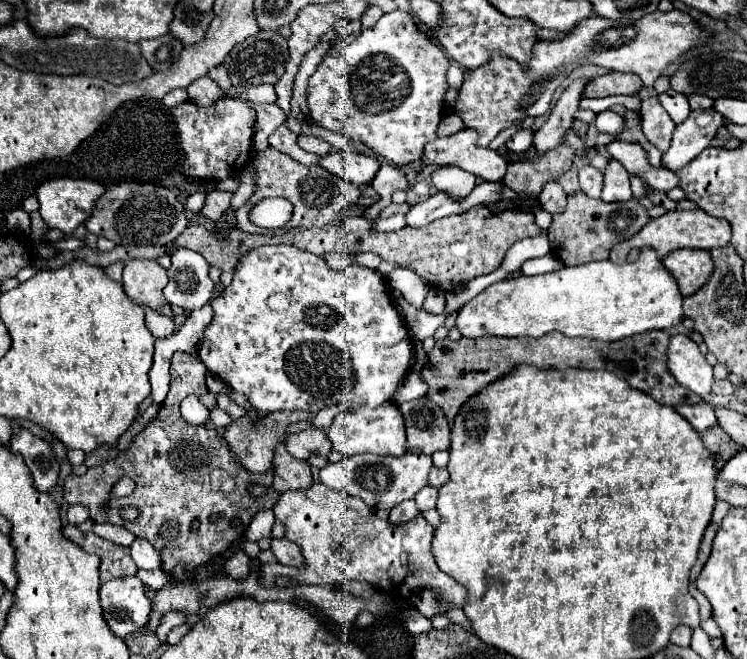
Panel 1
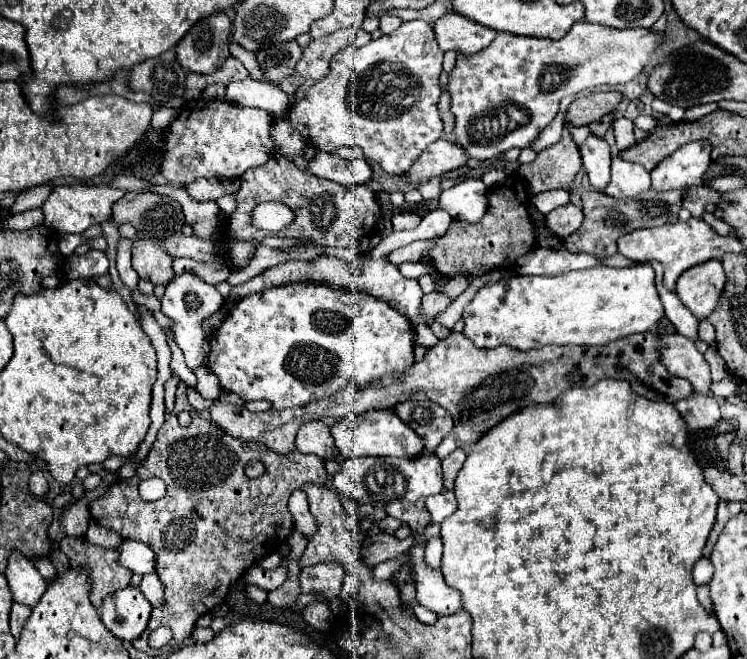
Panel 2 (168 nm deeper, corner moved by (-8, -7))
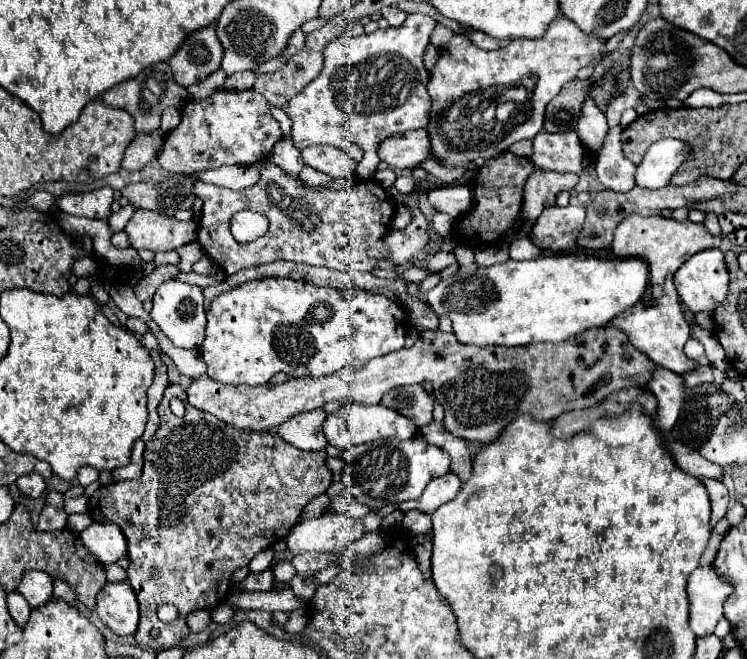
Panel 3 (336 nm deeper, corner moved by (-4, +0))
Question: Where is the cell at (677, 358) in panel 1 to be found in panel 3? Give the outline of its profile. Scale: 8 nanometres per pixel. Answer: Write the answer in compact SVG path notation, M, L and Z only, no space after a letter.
M661 215L653 217L625 217L621 225L615 229L615 239L611 243L611 249L617 257L641 257L643 261L649 263L649 275L651 275L651 291L653 291L653 305L637 305L621 313L613 325L625 331L631 339L631 343L651 357L657 365L685 375L695 369L699 369L699 363L695 359L689 359L683 353L683 347L689 339L689 323L683 317L681 305L679 305L679 295L673 285L673 275L677 269L695 253L705 251L705 249L717 249L721 245L721 235L711 235L703 223L691 223L691 221L675 221L667 219Z

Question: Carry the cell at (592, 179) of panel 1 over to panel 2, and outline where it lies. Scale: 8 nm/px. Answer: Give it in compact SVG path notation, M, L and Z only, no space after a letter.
M589 134L587 140L579 146L583 166L587 170L589 182L593 184L595 190L603 190L605 184L609 184L609 164L611 164L611 152L609 144L597 136Z

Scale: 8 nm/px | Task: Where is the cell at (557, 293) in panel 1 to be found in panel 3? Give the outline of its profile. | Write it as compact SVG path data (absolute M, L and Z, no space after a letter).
M457 245L455 249L455 255L457 255L457 261L459 261L459 271L457 275L453 277L447 277L443 281L439 281L437 287L433 287L429 293L427 293L427 303L429 307L435 311L435 315L447 315L451 321L453 321L453 333L457 335L457 339L461 343L467 343L467 345L477 345L477 347L485 347L485 345L507 345L507 347L515 347L515 345L529 345L529 343L537 343L537 341L545 341L545 343L557 343L557 341L565 341L577 333L583 333L587 329L593 329L593 327L603 327L603 325L609 325L617 315L621 315L625 309L631 309L633 305L637 305L643 295L645 295L645 289L647 289L647 263L643 259L637 259L637 257L629 257L629 259L597 259L597 257L577 257L577 255L547 255L547 257L539 257L539 259L531 259L531 261L505 261L505 263L499 263L499 265L491 265L491 267L479 267L473 263L473 249L469 245Z

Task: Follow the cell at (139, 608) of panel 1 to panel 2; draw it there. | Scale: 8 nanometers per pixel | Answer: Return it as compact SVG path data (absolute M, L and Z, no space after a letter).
M127 586L113 592L113 596L105 596L99 612L109 632L123 642L133 642L147 628L151 608L151 602L141 594L139 588Z

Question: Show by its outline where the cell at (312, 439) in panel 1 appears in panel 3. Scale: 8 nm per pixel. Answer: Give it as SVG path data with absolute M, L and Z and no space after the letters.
M323 409L305 411L305 413L299 413L299 415L291 417L289 421L285 421L277 429L277 433L297 449L319 451L319 449L327 447L327 439L321 429L325 417L327 415L323 413Z

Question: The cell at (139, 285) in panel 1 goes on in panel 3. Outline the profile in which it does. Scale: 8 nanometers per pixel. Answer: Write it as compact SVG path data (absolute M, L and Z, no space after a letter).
M137 209L127 223L125 233L129 235L129 245L135 251L147 249L153 253L163 253L191 243L197 237L197 223L177 221L175 217Z

